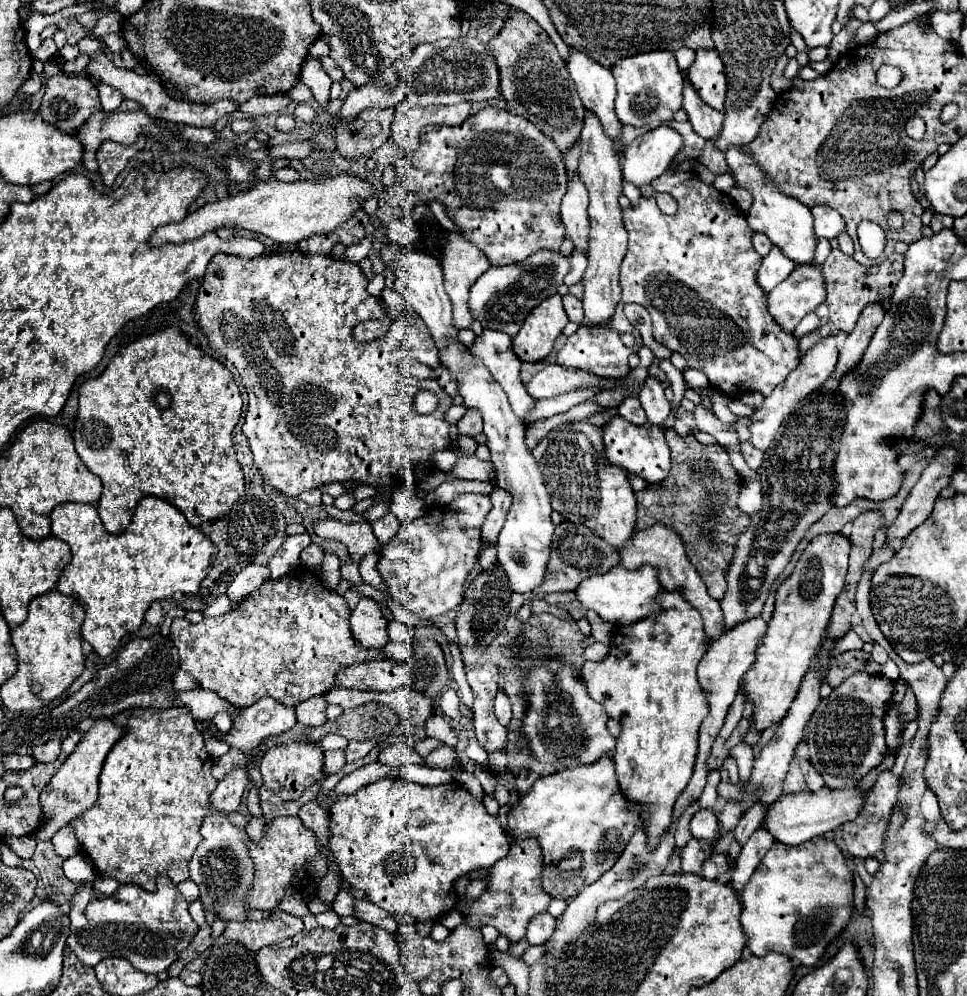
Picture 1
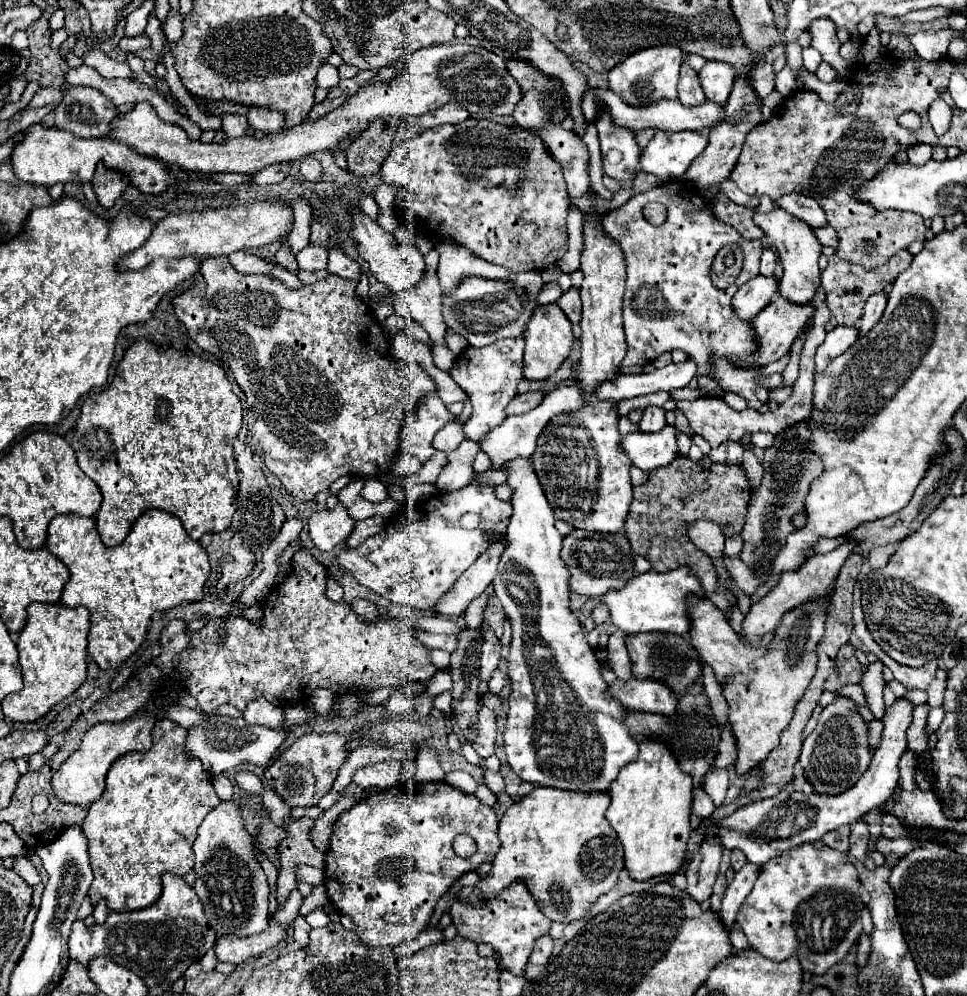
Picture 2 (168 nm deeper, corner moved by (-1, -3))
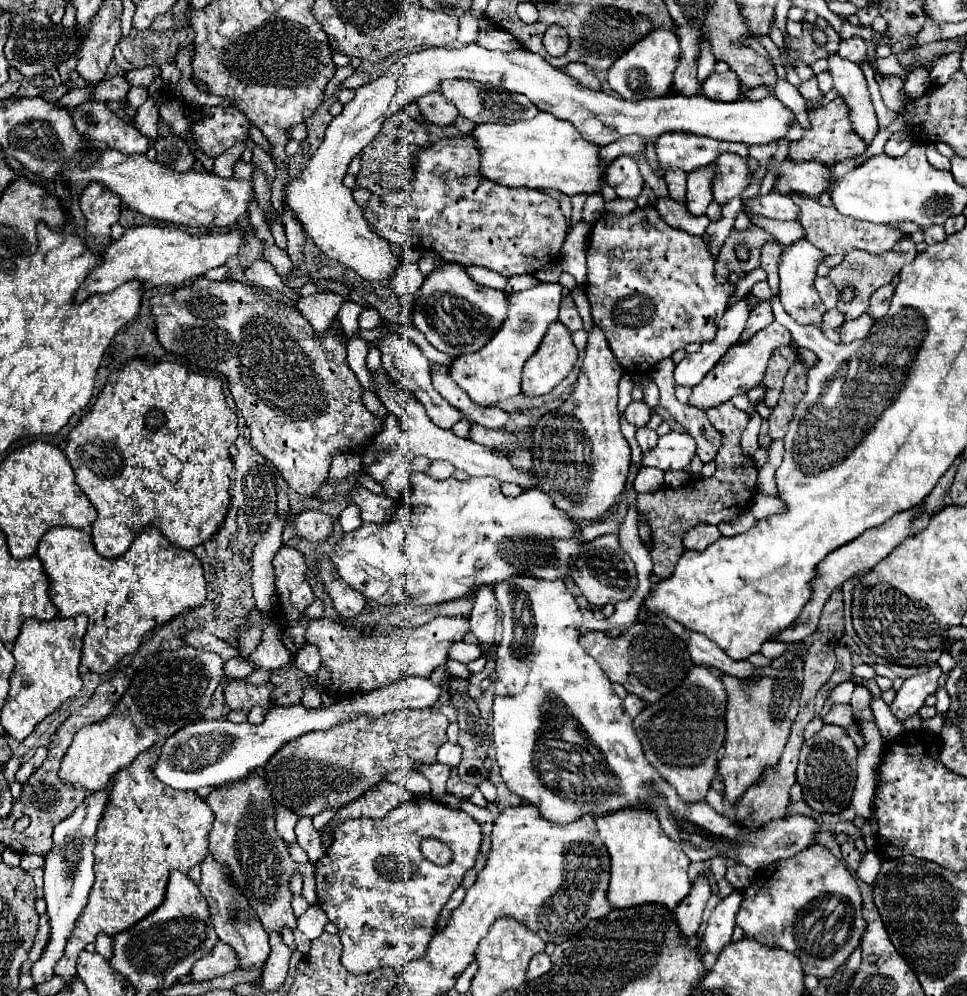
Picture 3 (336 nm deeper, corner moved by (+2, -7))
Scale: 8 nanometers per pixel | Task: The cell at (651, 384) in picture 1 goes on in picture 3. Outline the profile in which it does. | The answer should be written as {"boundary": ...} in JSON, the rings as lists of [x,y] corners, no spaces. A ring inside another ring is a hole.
{"boundary":[[[644,426],[644,428],[638,428],[638,430],[636,430],[636,440],[638,440],[638,444],[640,444],[640,450],[646,452],[646,450],[654,448],[654,444],[658,442],[658,434],[656,434],[656,430]]]}

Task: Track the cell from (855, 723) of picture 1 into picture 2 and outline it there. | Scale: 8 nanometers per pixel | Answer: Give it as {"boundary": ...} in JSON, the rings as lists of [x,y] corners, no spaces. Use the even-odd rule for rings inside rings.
{"boundary":[[[837,698],[833,704],[823,708],[817,728],[805,738],[801,750],[801,766],[805,770],[805,778],[813,784],[817,794],[841,794],[849,790],[869,768],[873,752],[867,746],[867,722],[855,712],[855,704],[851,698]]]}

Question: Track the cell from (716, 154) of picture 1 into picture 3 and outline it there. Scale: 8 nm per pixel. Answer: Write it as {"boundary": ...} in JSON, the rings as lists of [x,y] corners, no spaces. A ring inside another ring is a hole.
{"boundary":[[[748,214],[748,218],[758,224],[760,228],[764,228],[768,234],[772,234],[780,244],[792,244],[800,238],[804,238],[806,230],[802,228],[802,224],[796,220],[796,222],[776,222],[776,220],[770,220],[770,218],[762,218],[762,216],[756,216],[756,214]]]}

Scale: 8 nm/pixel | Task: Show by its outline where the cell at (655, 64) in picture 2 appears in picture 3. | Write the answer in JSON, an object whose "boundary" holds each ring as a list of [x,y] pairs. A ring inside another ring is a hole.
{"boundary":[[[666,30],[650,32],[646,40],[634,44],[634,48],[626,52],[626,56],[616,60],[616,64],[608,70],[608,84],[624,100],[636,102],[644,98],[666,96],[672,86],[672,76],[678,66],[678,58],[680,58],[680,46],[678,46],[678,36],[674,32],[666,32]]]}

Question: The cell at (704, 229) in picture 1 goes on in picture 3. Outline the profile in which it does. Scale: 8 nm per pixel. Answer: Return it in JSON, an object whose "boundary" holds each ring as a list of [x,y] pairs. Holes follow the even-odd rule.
{"boundary":[[[644,206],[644,208],[636,208],[632,210],[628,216],[602,216],[594,228],[592,228],[592,236],[590,236],[590,246],[588,246],[588,284],[586,284],[586,294],[590,298],[590,306],[592,306],[592,318],[596,324],[600,324],[606,332],[606,338],[608,338],[608,344],[614,352],[614,356],[618,358],[620,366],[624,368],[624,372],[628,374],[642,374],[642,372],[648,372],[648,368],[652,368],[654,364],[658,364],[658,360],[662,358],[668,358],[672,356],[676,350],[680,348],[686,348],[688,344],[692,342],[712,342],[714,336],[716,336],[716,314],[722,314],[726,308],[728,308],[728,300],[730,296],[734,294],[736,290],[736,284],[734,282],[726,282],[726,284],[718,284],[714,280],[714,256],[712,252],[708,250],[708,244],[702,236],[694,236],[694,234],[688,234],[684,230],[678,230],[678,228],[670,228],[662,216],[658,214],[658,210],[654,206]],[[642,216],[646,216],[650,220],[650,224],[642,224]]]}

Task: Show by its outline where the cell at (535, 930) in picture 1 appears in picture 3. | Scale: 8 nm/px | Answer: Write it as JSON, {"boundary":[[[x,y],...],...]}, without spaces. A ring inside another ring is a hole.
{"boundary":[[[546,952],[536,954],[536,956],[530,960],[530,968],[528,968],[528,980],[536,980],[536,978],[540,978],[540,976],[542,976],[542,974],[546,974],[550,968],[552,968],[550,956],[548,956]]]}

